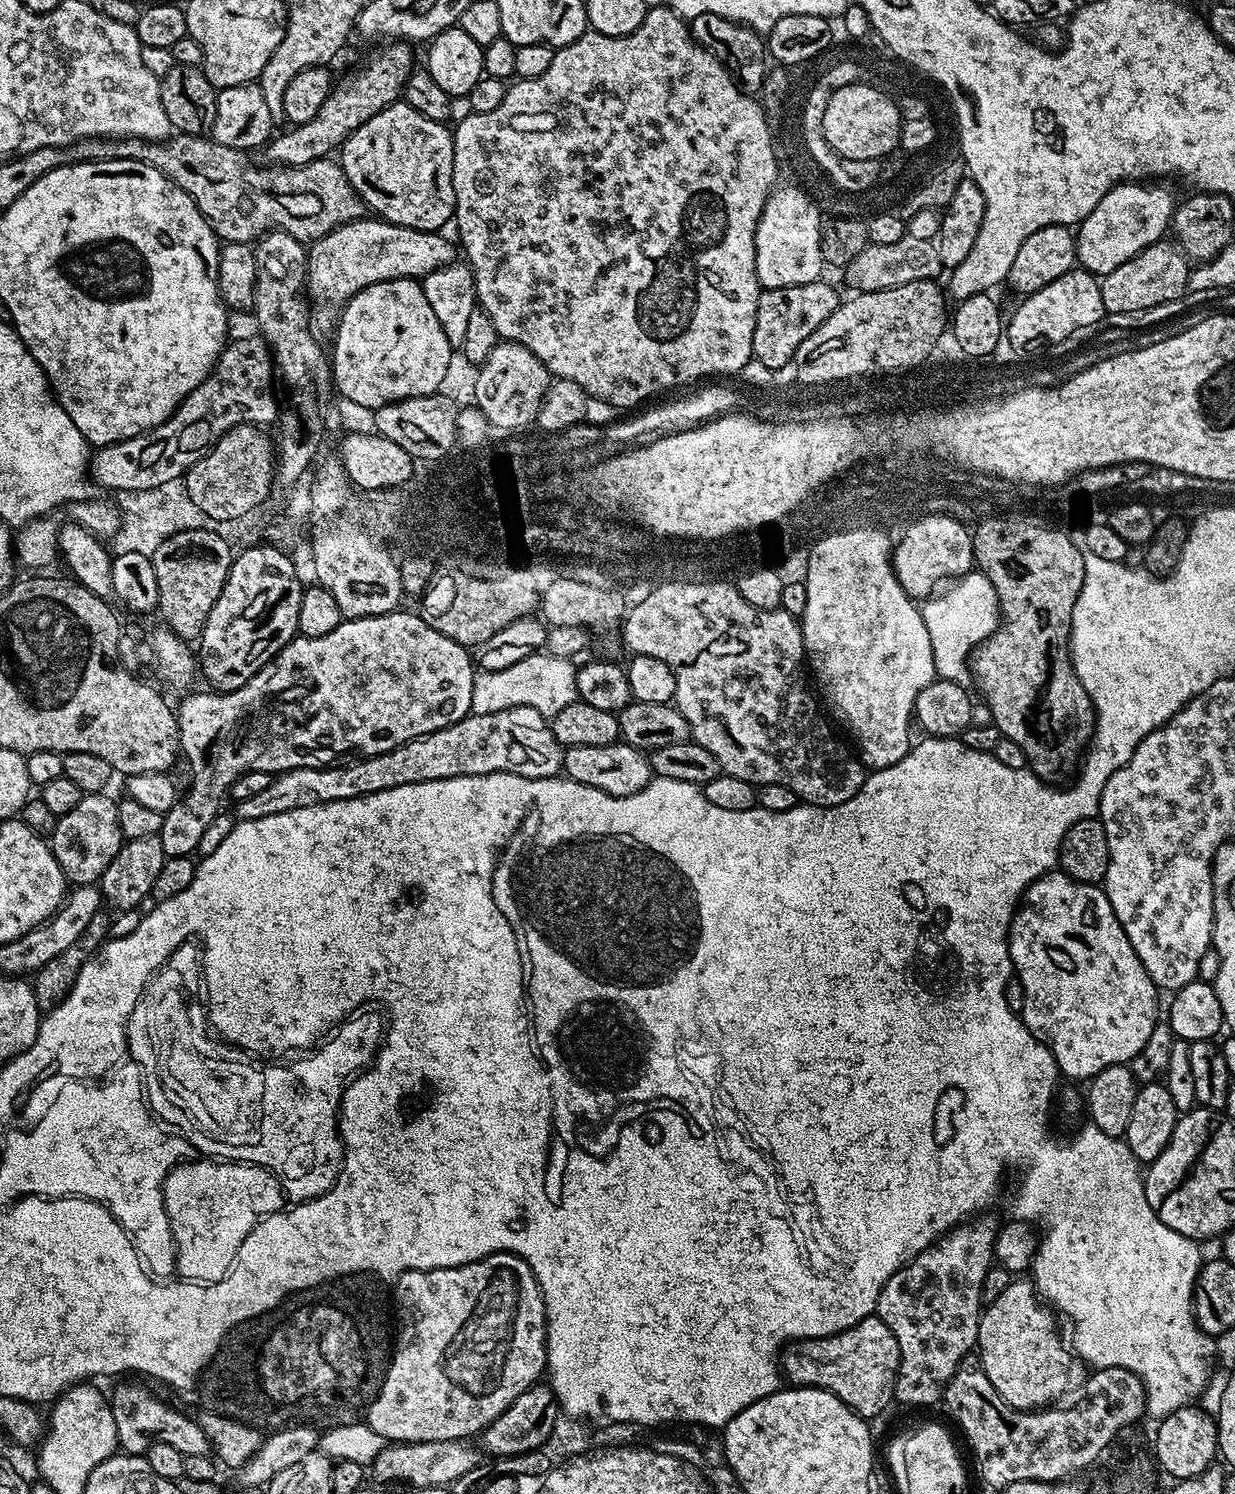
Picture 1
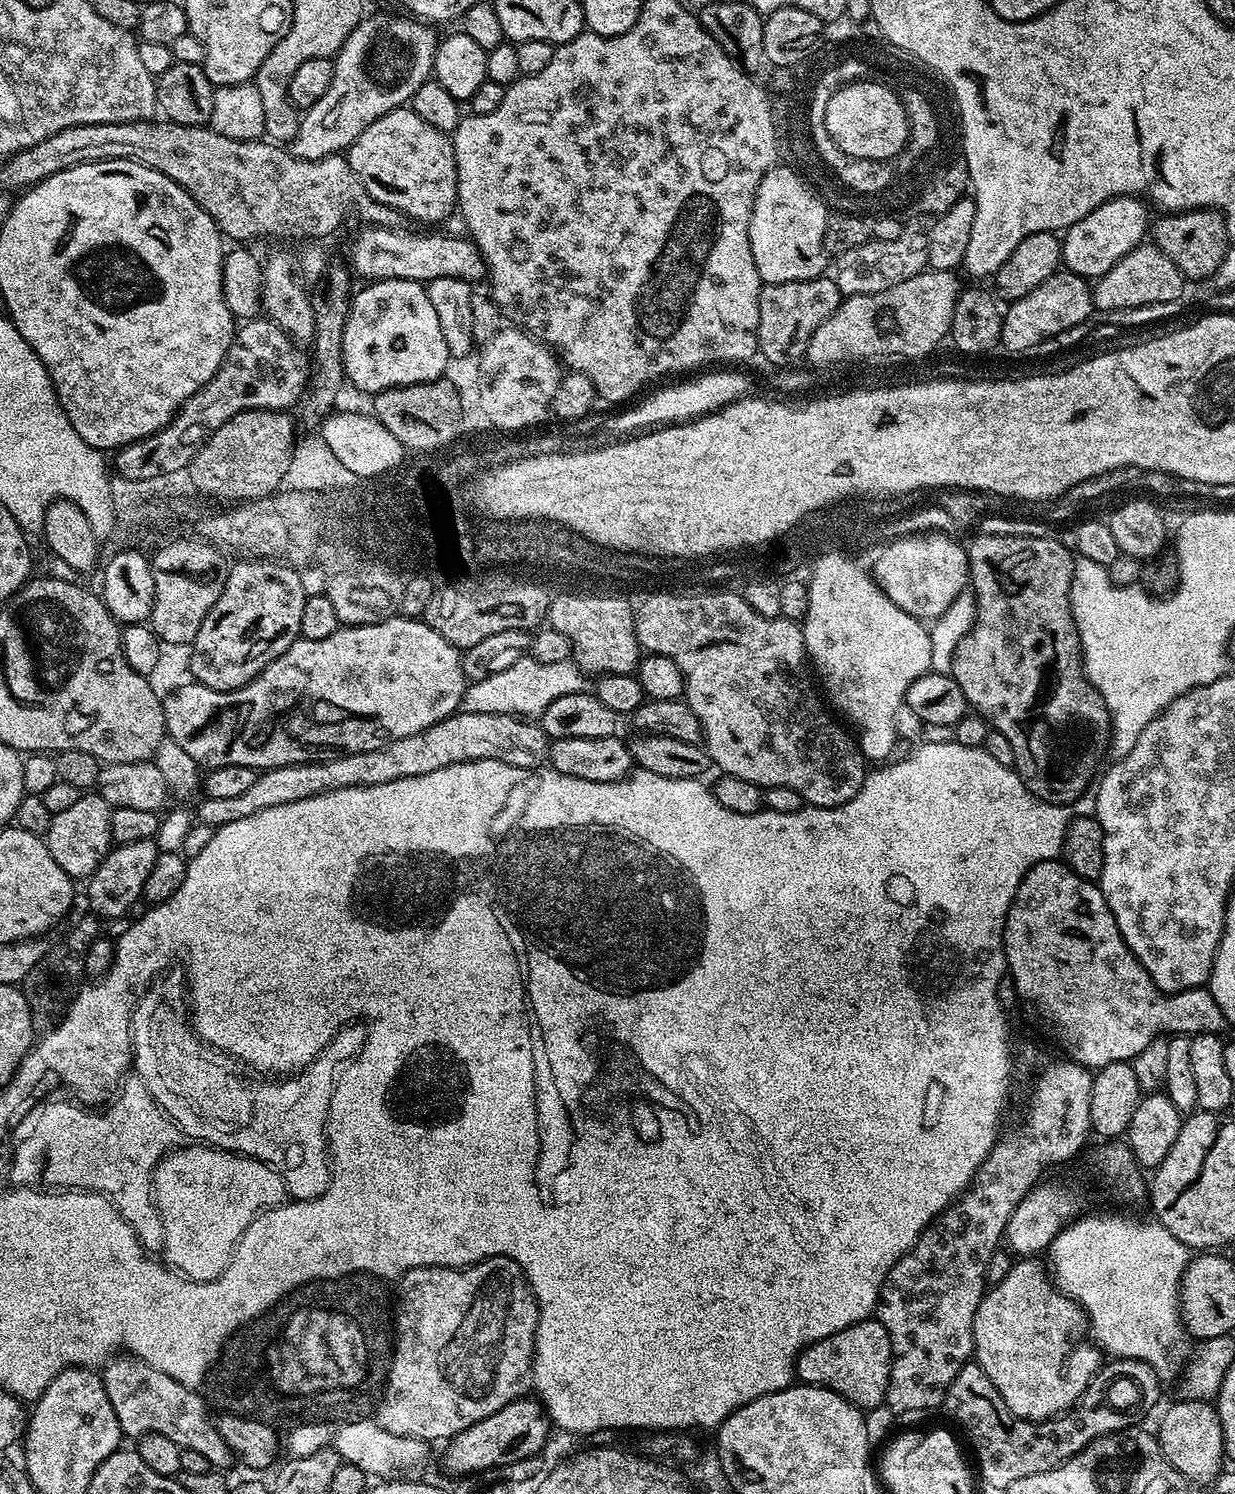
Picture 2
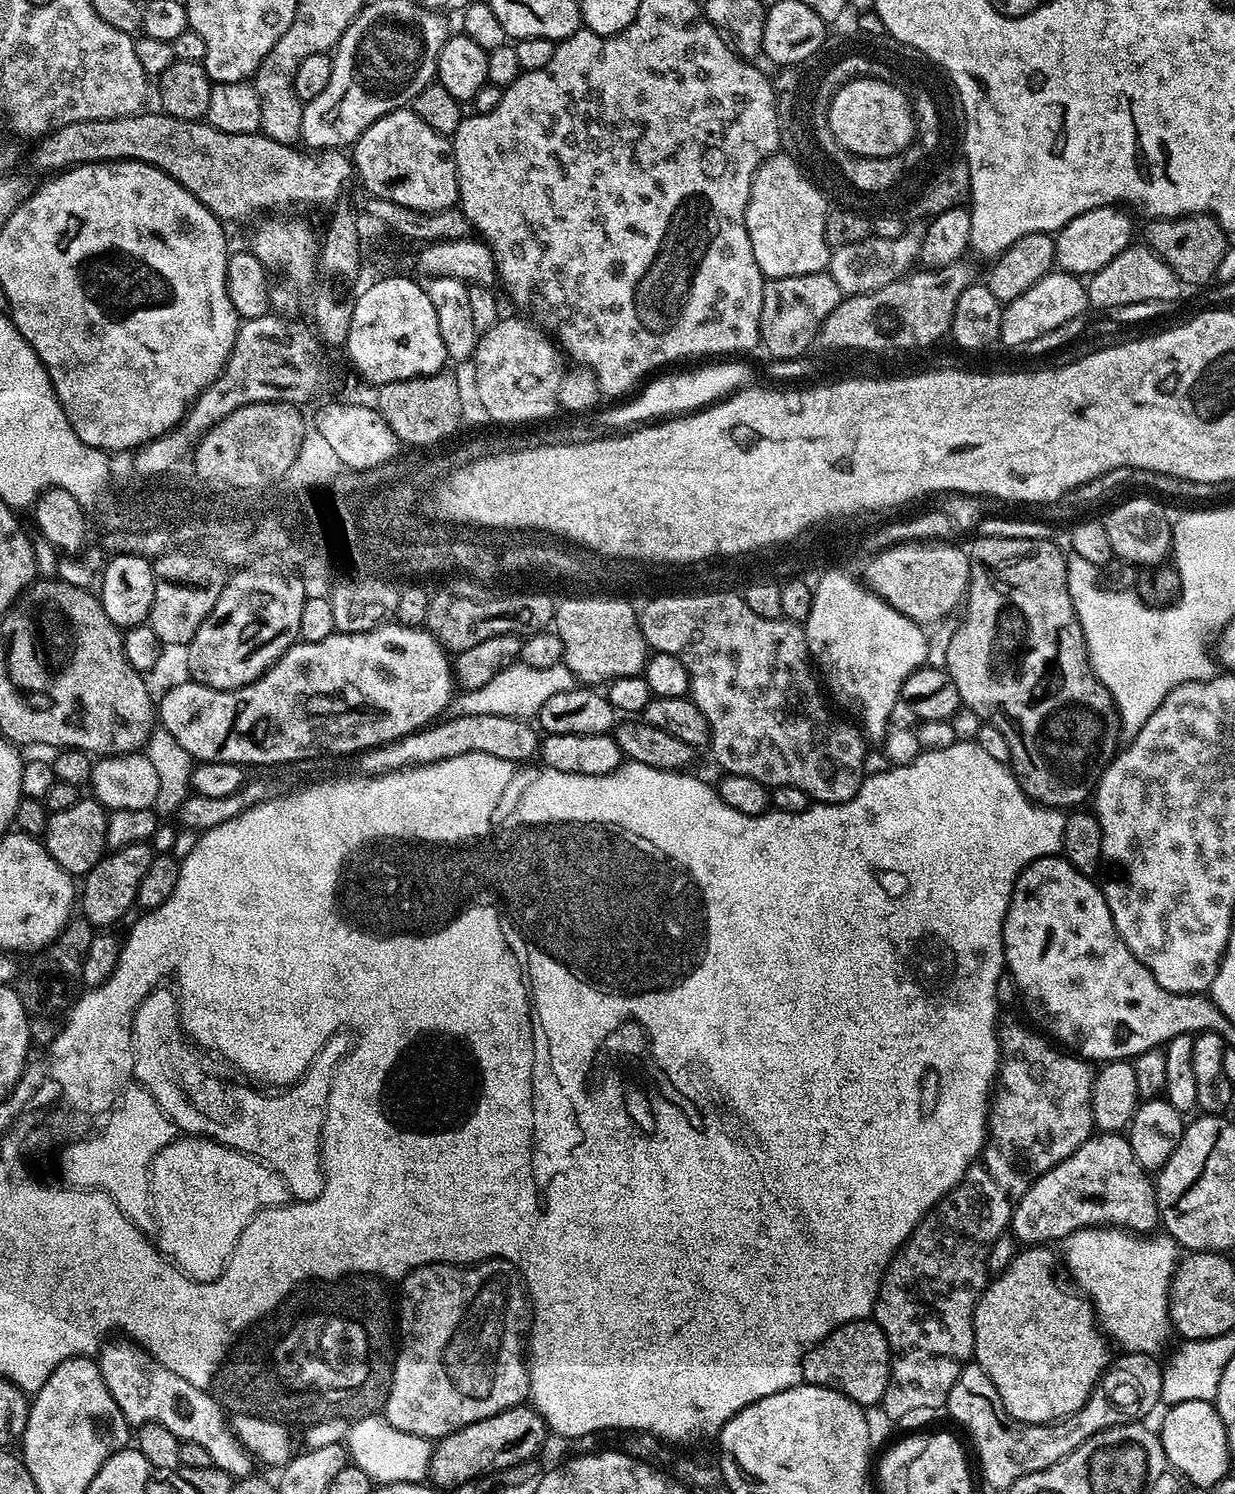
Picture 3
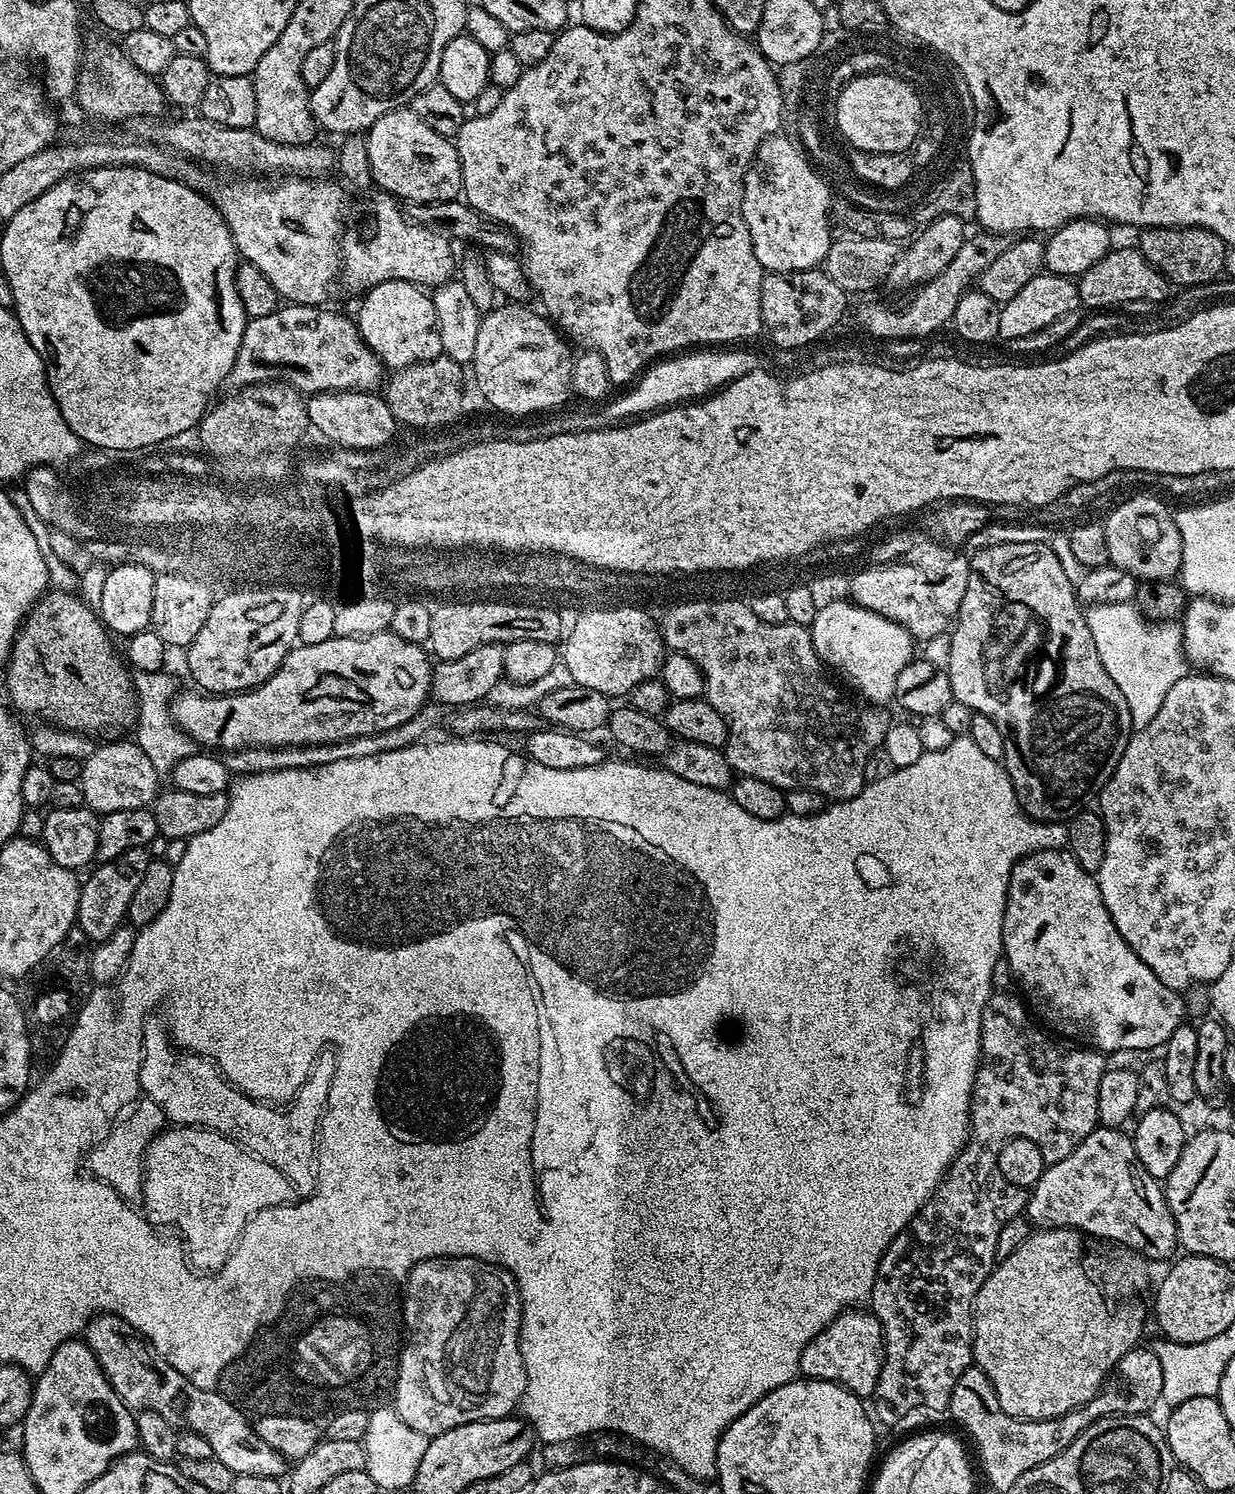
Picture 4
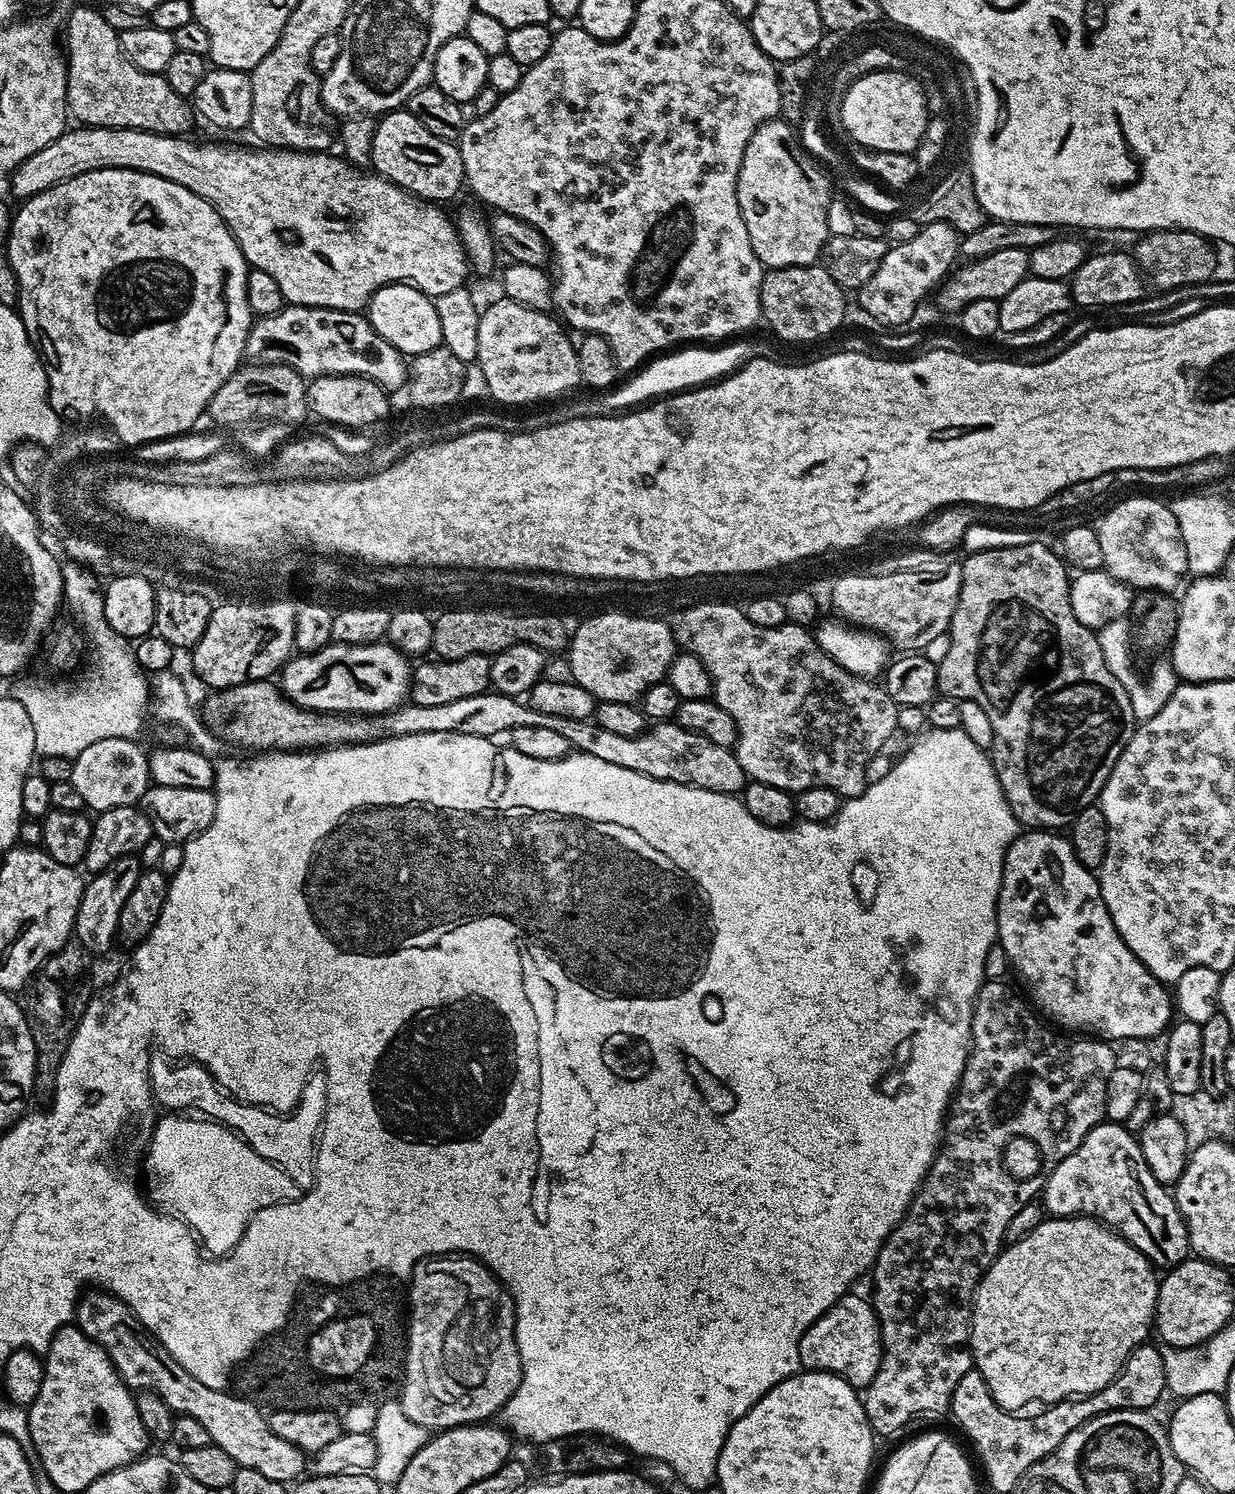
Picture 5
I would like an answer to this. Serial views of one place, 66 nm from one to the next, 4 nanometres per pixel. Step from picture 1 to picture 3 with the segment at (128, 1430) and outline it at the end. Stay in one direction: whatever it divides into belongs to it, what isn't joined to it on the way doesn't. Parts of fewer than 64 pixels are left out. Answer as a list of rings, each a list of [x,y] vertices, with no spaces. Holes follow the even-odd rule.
[[[105,1339],[100,1345],[100,1376],[129,1425],[139,1426],[151,1420],[158,1422],[181,1442],[198,1442],[198,1446],[210,1454],[213,1465],[228,1472],[233,1478],[253,1475],[254,1457],[232,1432],[229,1417],[217,1400],[198,1390],[198,1386],[190,1386],[186,1378],[178,1378],[174,1370],[166,1370],[162,1362],[154,1359],[151,1352],[136,1341],[112,1339]]]

